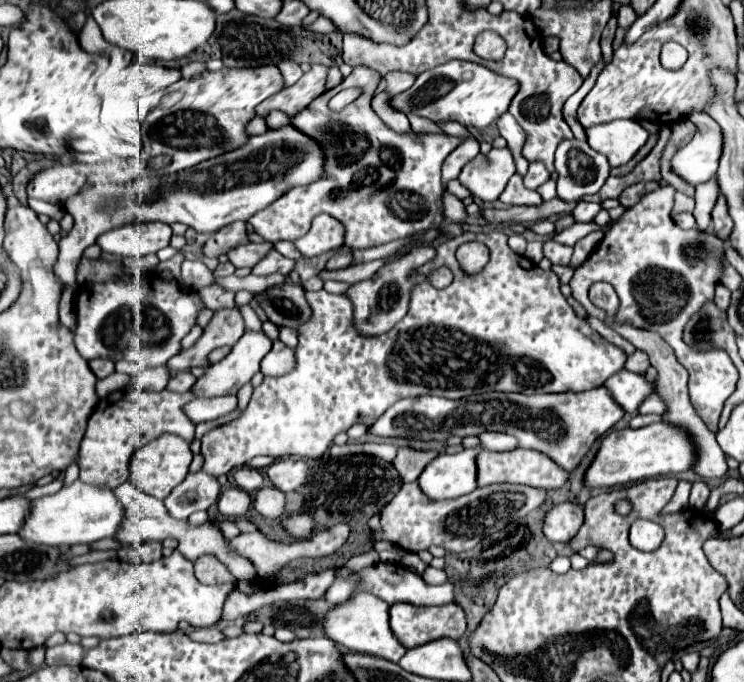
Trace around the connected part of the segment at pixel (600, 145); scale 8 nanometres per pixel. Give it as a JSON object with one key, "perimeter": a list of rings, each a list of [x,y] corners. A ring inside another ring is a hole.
{"perimeter":[[[615,120],[587,130],[591,148],[605,154],[613,166],[627,164],[647,142],[649,132],[639,120]]]}

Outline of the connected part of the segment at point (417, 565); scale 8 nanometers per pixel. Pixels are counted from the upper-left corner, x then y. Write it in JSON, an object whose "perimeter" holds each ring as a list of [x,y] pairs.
{"perimeter":[[[405,554],[405,556],[403,556],[403,560],[401,560],[401,564],[403,564],[403,566],[407,566],[409,570],[417,572],[417,574],[423,574],[423,570],[427,568],[427,564],[423,564],[423,562],[421,562],[421,558],[419,558],[417,554]]]}

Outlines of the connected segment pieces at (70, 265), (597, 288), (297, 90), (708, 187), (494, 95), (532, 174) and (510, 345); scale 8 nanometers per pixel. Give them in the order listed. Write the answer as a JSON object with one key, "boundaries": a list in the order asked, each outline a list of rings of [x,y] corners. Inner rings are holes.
{"boundaries":[[[[287,124],[275,130],[267,130],[261,136],[251,136],[245,146],[175,174],[143,174],[125,186],[111,182],[95,186],[87,184],[81,192],[67,198],[67,204],[63,206],[65,212],[73,216],[75,224],[71,232],[59,240],[59,260],[55,274],[63,286],[75,284],[75,264],[81,260],[83,250],[95,244],[101,234],[117,226],[131,222],[183,222],[195,232],[213,234],[235,220],[249,220],[251,214],[259,212],[263,206],[269,206],[287,190],[315,182],[321,174],[323,154],[319,144],[311,142],[311,138],[299,134],[299,130]]],[[[603,282],[593,284],[591,290],[589,290],[589,296],[591,296],[591,302],[595,306],[599,306],[599,308],[603,308],[607,312],[607,316],[615,316],[617,294],[609,284],[603,284]]],[[[313,64],[309,72],[305,72],[293,86],[287,86],[279,94],[273,94],[271,98],[263,100],[257,106],[257,114],[267,116],[271,110],[281,110],[289,116],[295,116],[299,110],[307,108],[311,100],[325,92],[325,78],[327,66]]],[[[711,178],[699,186],[695,186],[695,220],[697,220],[697,228],[701,232],[711,230],[711,210],[717,202],[719,196],[719,184],[717,178]]],[[[451,60],[451,62],[439,64],[431,70],[425,70],[423,74],[419,74],[411,90],[397,94],[393,98],[393,106],[405,114],[415,112],[433,122],[455,120],[467,128],[469,126],[485,128],[491,122],[495,122],[501,114],[507,112],[517,90],[519,90],[519,86],[515,80],[505,78],[497,72],[491,72],[489,68],[485,68],[481,64]]],[[[531,162],[531,164],[529,164],[529,172],[527,172],[527,176],[525,176],[525,186],[531,188],[531,190],[535,190],[535,188],[541,186],[547,178],[549,178],[549,172],[547,172],[545,164],[543,164],[543,162]]],[[[463,234],[461,238],[453,238],[453,240],[447,240],[443,246],[437,248],[437,256],[435,260],[427,262],[425,266],[419,268],[421,274],[429,276],[433,270],[441,268],[441,266],[447,266],[453,274],[455,274],[455,280],[451,286],[447,288],[433,288],[429,284],[429,280],[421,282],[419,286],[415,286],[413,294],[411,294],[411,306],[409,306],[409,312],[407,316],[395,326],[391,328],[389,332],[377,336],[377,338],[371,338],[371,336],[361,336],[355,330],[354,323],[354,309],[349,298],[345,296],[335,296],[335,294],[327,294],[327,292],[305,292],[305,300],[311,308],[311,318],[297,326],[297,346],[295,346],[295,368],[291,372],[287,372],[285,376],[265,376],[263,382],[253,390],[253,396],[247,404],[247,408],[243,410],[243,416],[227,426],[221,426],[221,428],[215,428],[211,430],[209,434],[203,436],[203,446],[201,446],[201,454],[203,454],[203,470],[211,476],[221,476],[221,474],[227,474],[231,468],[235,466],[245,466],[245,462],[249,462],[251,458],[255,456],[271,456],[271,458],[283,458],[283,456],[299,456],[299,458],[321,458],[325,454],[325,450],[331,446],[335,434],[339,432],[347,432],[353,424],[365,424],[365,426],[371,426],[389,406],[393,406],[397,400],[401,400],[403,396],[425,396],[425,394],[431,394],[431,396],[443,396],[443,398],[449,398],[449,400],[457,400],[457,398],[465,398],[465,396],[473,396],[473,394],[481,394],[485,390],[493,390],[493,392],[521,392],[521,394],[543,394],[543,392],[583,392],[583,390],[591,390],[591,388],[597,388],[597,386],[603,386],[607,378],[611,378],[613,374],[617,374],[621,368],[623,368],[623,362],[625,362],[625,352],[619,350],[617,346],[613,346],[611,342],[607,342],[605,338],[601,338],[591,326],[587,320],[581,320],[575,316],[573,308],[567,304],[565,296],[561,294],[559,286],[559,278],[555,272],[551,270],[541,270],[539,266],[535,266],[531,260],[527,260],[525,256],[519,256],[515,254],[509,246],[507,246],[507,234]],[[469,240],[479,240],[483,242],[489,250],[491,250],[491,260],[489,264],[483,268],[481,274],[475,274],[475,276],[467,276],[459,270],[459,262],[455,258],[455,250],[463,244],[463,242],[469,242]]]]}

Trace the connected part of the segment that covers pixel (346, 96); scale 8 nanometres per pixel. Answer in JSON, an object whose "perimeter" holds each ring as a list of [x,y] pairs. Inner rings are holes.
{"perimeter":[[[347,88],[347,90],[342,90],[330,100],[329,107],[334,111],[340,111],[346,105],[356,100],[361,94],[363,94],[361,88]]]}

